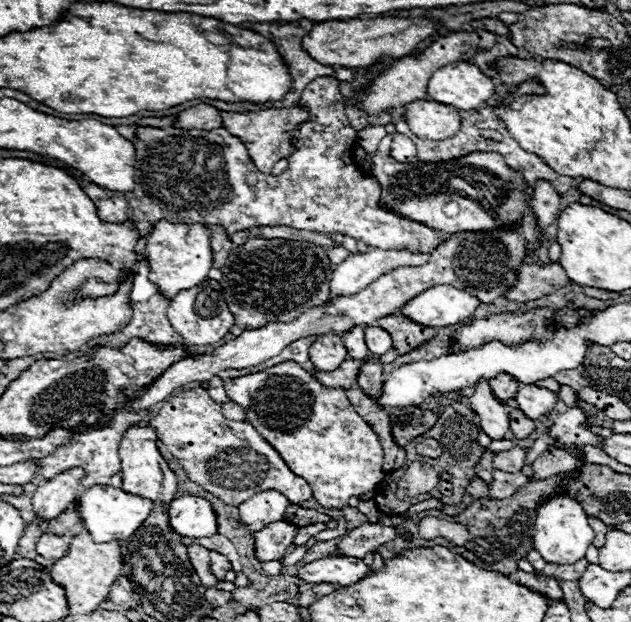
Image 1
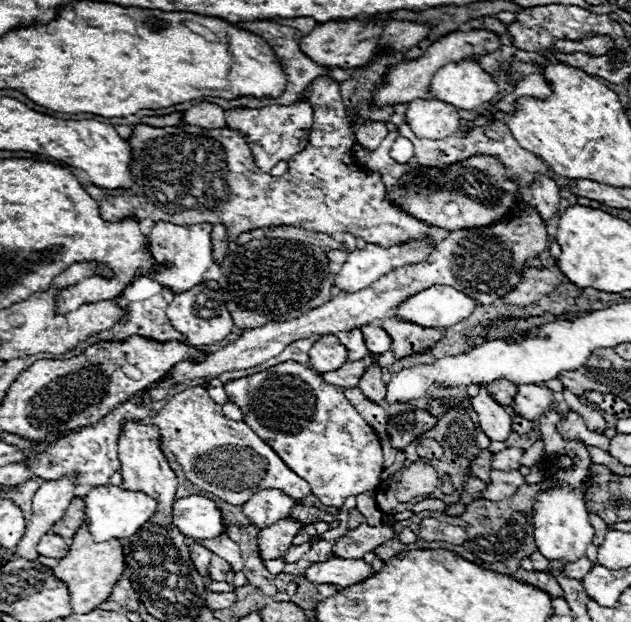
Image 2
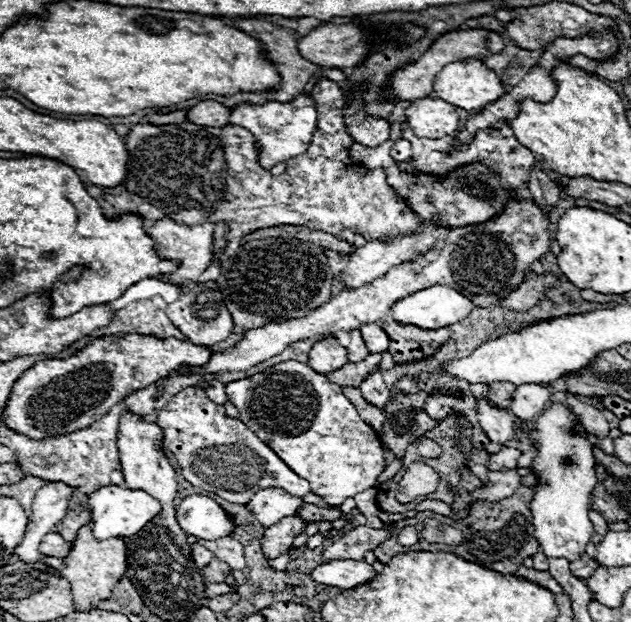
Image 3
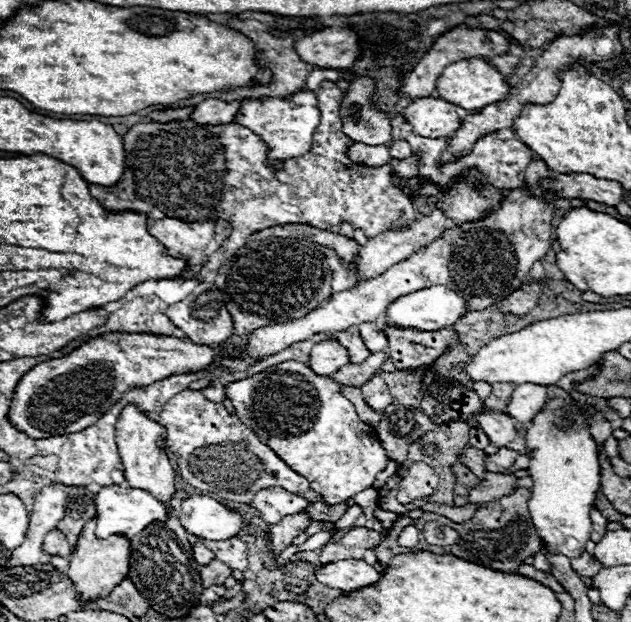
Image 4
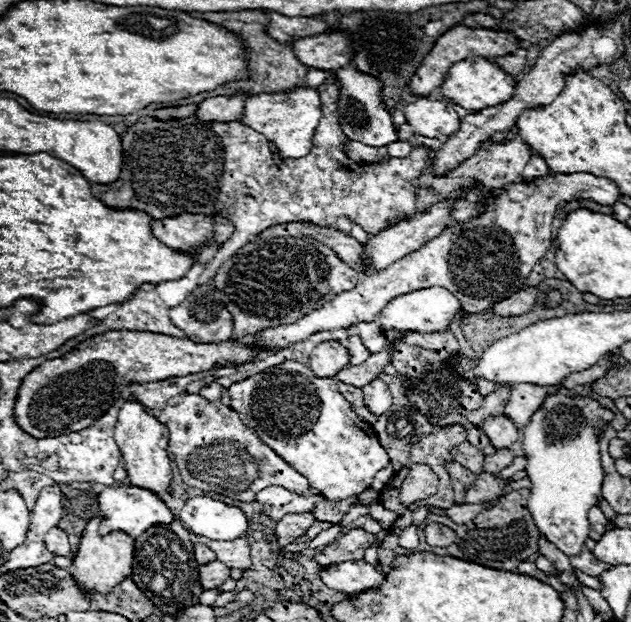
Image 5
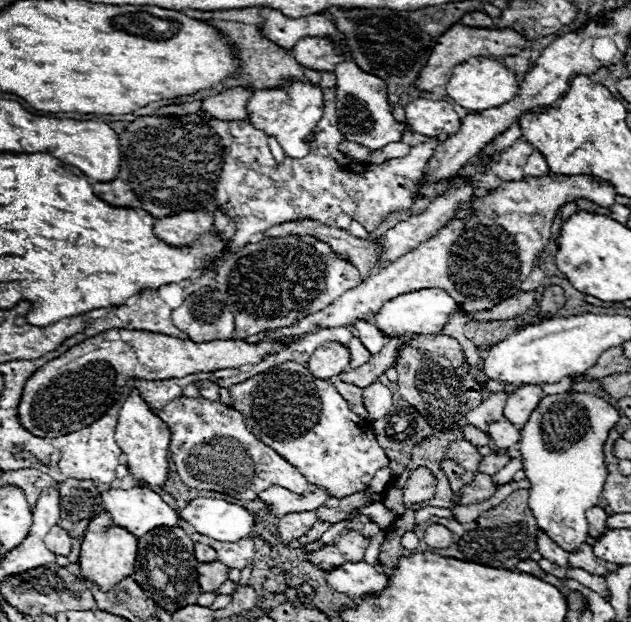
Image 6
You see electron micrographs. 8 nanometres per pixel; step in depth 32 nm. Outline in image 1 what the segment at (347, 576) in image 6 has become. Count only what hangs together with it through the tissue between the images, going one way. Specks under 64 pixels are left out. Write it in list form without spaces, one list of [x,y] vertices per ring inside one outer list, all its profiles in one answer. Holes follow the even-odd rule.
[[[320,558],[300,566],[296,572],[304,582],[334,582],[340,586],[350,586],[366,574],[370,574],[370,568],[360,558]]]

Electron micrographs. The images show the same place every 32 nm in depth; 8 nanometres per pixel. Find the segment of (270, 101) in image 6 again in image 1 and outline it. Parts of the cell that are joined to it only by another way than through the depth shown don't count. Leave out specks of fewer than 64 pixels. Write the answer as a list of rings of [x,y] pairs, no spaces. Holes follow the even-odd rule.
[[[302,106],[270,108],[270,110],[262,110],[262,112],[246,112],[246,114],[222,112],[222,128],[226,128],[230,134],[234,134],[242,140],[242,144],[246,146],[254,166],[262,174],[270,174],[272,166],[280,158],[288,158],[292,154],[292,146],[288,142],[288,136],[300,122],[306,122],[306,120],[308,120],[308,112]]]

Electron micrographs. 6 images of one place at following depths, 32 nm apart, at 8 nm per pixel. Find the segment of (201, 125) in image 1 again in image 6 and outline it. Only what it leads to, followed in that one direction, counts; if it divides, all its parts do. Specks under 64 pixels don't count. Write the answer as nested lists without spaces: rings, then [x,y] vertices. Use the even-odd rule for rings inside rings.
[[[232,88],[224,94],[206,98],[202,102],[202,116],[204,118],[218,118],[218,120],[244,120],[248,116],[246,102],[252,96],[246,88]]]

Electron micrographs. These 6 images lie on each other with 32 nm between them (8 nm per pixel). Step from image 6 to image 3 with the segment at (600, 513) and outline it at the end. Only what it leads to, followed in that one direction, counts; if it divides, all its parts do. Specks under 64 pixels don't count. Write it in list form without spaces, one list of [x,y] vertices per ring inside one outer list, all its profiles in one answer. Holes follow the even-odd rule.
[[[590,510],[590,522],[592,522],[592,526],[594,526],[592,542],[598,544],[598,542],[602,542],[604,534],[606,534],[606,530],[608,530],[608,524],[606,524],[606,520],[604,520],[598,512],[594,512],[594,510]]]

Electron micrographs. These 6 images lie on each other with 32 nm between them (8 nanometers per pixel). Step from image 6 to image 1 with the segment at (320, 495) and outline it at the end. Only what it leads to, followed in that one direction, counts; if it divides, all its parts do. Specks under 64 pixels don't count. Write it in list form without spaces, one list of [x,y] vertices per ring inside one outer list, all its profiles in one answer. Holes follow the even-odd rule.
[[[264,490],[248,498],[238,506],[238,514],[242,524],[250,532],[258,532],[264,526],[278,522],[284,516],[284,510],[290,506],[290,502],[284,498],[284,494],[276,490]]]

